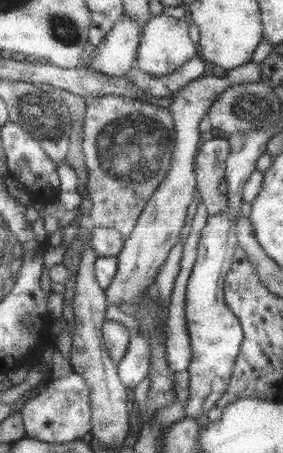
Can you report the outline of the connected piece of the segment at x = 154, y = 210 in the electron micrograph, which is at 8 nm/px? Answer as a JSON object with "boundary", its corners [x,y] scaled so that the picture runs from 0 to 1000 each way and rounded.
{"boundary":[[[724,161],[696,174],[643,190],[618,203],[618,214],[597,227],[597,247],[608,254],[611,280],[622,285],[622,318],[611,320],[608,362],[583,397],[555,411],[551,424],[527,435],[481,486],[481,499],[438,528],[435,543],[413,570],[413,600],[392,631],[375,638],[378,667],[420,675],[424,667],[477,669],[541,636],[548,609],[576,583],[597,550],[625,539],[640,503],[654,497],[661,455],[682,442],[693,415],[693,393],[682,380],[682,349],[696,340],[703,313],[700,274],[746,234],[746,227],[795,199],[823,188],[816,163],[770,170]]]}

